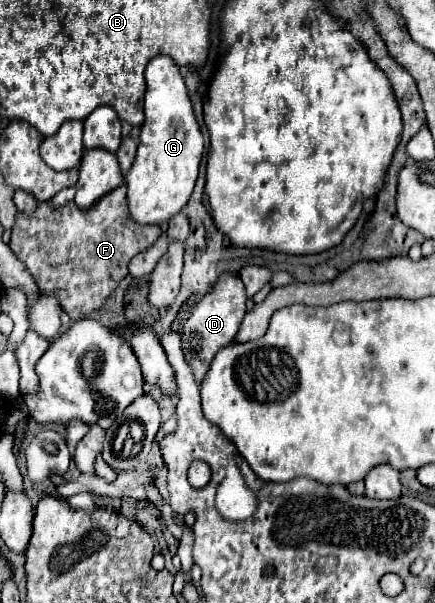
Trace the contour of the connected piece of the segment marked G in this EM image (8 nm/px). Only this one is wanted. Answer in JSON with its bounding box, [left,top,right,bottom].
[125,57,203,225]

